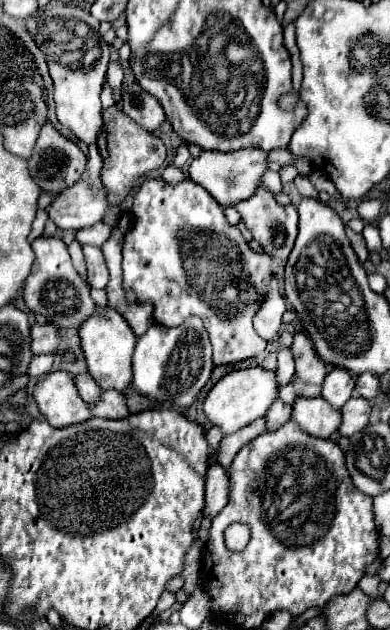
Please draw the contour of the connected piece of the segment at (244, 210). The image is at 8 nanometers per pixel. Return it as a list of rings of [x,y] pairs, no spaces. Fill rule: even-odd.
[[[259,185],[257,193],[253,193],[253,197],[249,197],[245,201],[239,201],[235,205],[235,209],[239,211],[241,221],[247,225],[247,229],[253,233],[253,239],[257,239],[261,243],[265,253],[269,253],[275,259],[287,261],[287,257],[293,249],[293,241],[297,237],[297,209],[279,205],[275,201],[275,195],[263,185]]]

